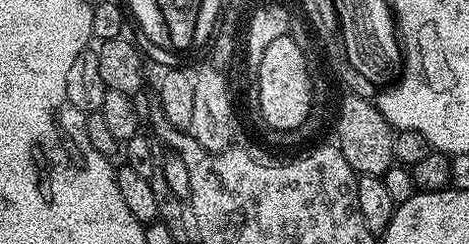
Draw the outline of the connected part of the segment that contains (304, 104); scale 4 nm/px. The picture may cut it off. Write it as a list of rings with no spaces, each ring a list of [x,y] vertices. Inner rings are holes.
[[[291,36],[273,41],[261,58],[259,71],[260,114],[269,128],[296,131],[312,116],[311,81],[306,55]]]

